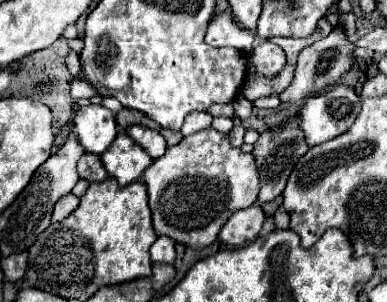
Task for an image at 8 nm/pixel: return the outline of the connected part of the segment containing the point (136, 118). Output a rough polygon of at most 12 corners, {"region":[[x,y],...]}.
{"region":[[122,108],[116,122],[120,130],[132,124],[144,124],[148,128],[160,130],[146,114]]}

